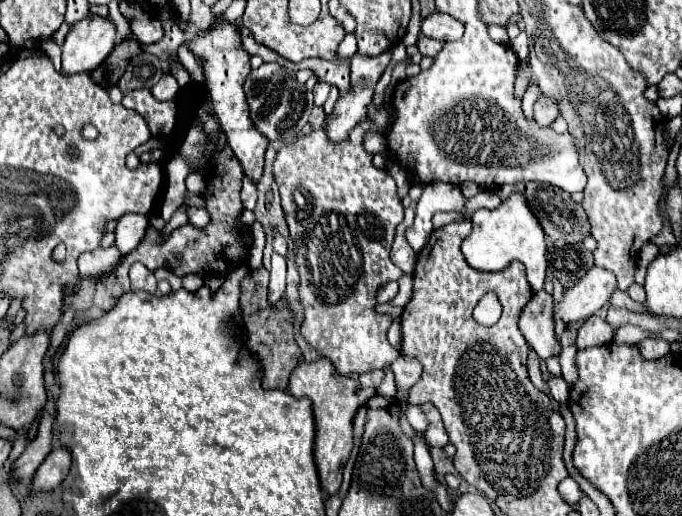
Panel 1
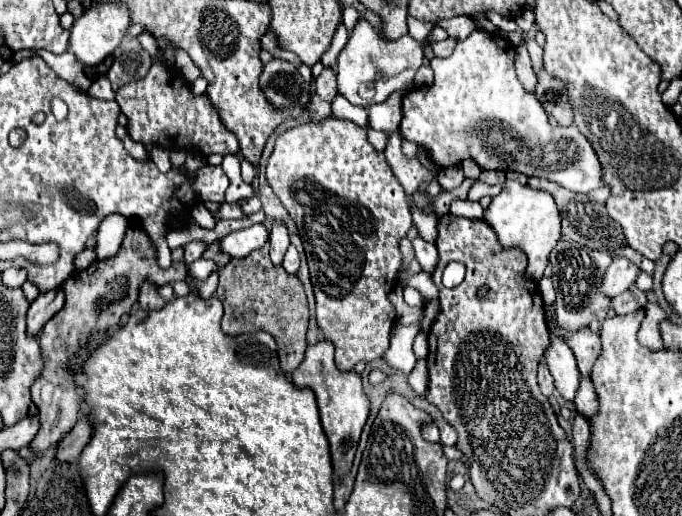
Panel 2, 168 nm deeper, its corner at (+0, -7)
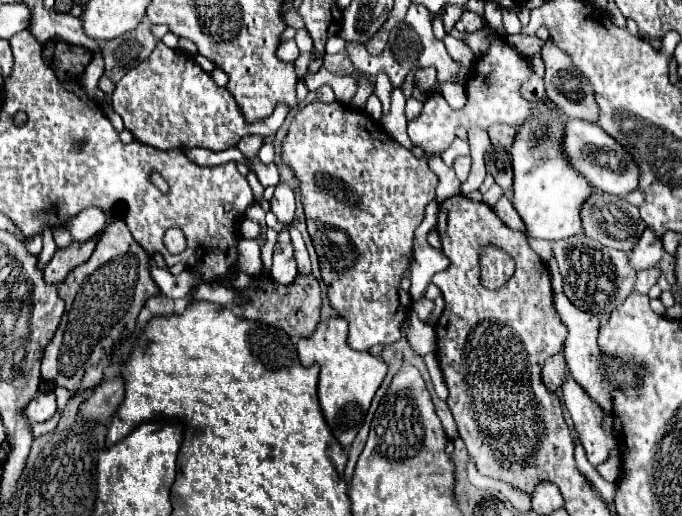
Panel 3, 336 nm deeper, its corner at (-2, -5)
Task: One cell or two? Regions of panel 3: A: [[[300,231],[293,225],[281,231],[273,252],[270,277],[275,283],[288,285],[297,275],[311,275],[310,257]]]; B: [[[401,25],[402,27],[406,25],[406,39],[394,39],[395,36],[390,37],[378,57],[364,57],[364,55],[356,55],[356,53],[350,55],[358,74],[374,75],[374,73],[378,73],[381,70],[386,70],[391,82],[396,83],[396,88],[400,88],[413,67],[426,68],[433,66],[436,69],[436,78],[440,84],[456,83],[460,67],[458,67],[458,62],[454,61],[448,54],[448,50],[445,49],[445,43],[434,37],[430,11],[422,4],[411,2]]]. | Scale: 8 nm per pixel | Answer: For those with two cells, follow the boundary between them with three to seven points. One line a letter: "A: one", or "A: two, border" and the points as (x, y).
A: two, border (287, 230), (292, 252), (298, 274)
B: one

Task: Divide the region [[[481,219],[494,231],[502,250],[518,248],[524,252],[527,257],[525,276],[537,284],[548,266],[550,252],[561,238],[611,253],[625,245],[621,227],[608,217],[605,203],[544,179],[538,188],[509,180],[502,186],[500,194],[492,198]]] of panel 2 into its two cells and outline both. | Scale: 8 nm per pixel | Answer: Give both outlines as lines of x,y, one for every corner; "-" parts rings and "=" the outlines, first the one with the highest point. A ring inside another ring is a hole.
542,179
542,185
538,185
537,190
550,192
554,202
557,203
558,209
561,212
561,232
563,239
581,243
584,247
604,250
611,253
625,245
621,227
617,226
617,224
608,217
605,203
591,200
588,194
568,191
568,189
562,188
557,183
544,181
544,179
=
509,180
502,186
500,194
492,198
481,219
494,231
502,250
518,248
524,252
527,257
525,276
540,284
548,266
550,252
562,238
561,212
550,192

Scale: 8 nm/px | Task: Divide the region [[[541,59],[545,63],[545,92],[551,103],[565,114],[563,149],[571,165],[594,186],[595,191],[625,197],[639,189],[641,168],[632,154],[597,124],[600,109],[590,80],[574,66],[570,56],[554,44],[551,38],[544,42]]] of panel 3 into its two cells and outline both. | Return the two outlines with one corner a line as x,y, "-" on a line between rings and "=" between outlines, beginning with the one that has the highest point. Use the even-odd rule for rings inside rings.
551,38
544,42
541,59
545,63
545,92
551,103
557,105
566,118
581,119
590,123
597,123
600,109
595,99
595,92
590,80
582,75
581,71
574,66
570,56
554,44
=
566,118
563,139
565,155
571,160
571,165
594,186
595,191
625,197
631,191
639,189
641,168
632,154
625,149
609,133
605,133
597,123
590,123
581,119

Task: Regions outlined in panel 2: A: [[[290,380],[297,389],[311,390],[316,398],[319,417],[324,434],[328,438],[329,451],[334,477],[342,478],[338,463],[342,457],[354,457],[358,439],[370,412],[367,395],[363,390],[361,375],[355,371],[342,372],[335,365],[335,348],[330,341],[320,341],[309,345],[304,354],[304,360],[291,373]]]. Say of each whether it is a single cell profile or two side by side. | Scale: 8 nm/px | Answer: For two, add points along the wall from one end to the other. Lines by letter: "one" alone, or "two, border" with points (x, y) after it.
A: one

